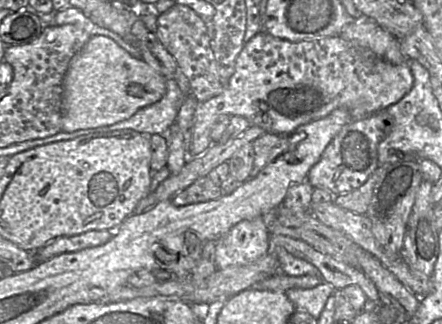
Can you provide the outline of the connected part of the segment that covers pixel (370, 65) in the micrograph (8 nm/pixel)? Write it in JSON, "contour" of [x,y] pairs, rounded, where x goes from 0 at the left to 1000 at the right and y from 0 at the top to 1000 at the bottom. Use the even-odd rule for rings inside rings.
{"contour":[[[593,93],[552,136],[534,182],[532,219],[505,281],[448,318],[425,488],[459,475],[480,448],[473,414],[500,358],[545,358],[602,410],[652,417],[676,389],[733,364],[762,333],[783,333],[799,367],[871,340],[907,309],[930,278],[934,256],[925,191],[891,201],[855,176],[844,157],[769,111],[656,130]]]}

